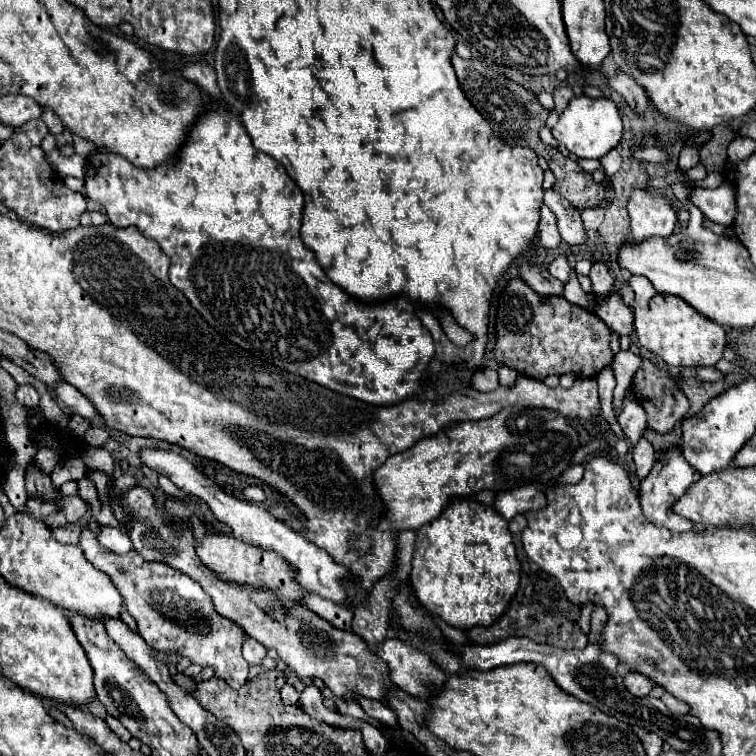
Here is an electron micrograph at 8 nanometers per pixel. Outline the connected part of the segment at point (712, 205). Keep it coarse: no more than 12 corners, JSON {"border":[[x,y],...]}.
{"border":[[731,183],[695,189],[691,201],[713,223],[729,227],[736,199]]}

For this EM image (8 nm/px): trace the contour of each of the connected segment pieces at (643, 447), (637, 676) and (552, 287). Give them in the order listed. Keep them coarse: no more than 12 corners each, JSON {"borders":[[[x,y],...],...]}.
{"borders":[[[641,437],[633,447],[639,479],[645,479],[655,463],[651,443]],[[641,673],[625,675],[625,689],[643,697],[653,685]],[[523,263],[521,279],[541,297],[561,295],[563,283],[547,269]]]}

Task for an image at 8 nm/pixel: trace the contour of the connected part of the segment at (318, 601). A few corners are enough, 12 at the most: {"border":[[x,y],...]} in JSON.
{"border":[[313,593],[305,603],[333,627],[351,627],[351,609]]}

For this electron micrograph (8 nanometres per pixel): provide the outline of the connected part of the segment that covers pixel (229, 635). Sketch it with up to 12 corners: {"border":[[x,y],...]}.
{"border":[[134,548],[87,561],[111,577],[149,647],[247,683],[245,631],[199,583]]}

